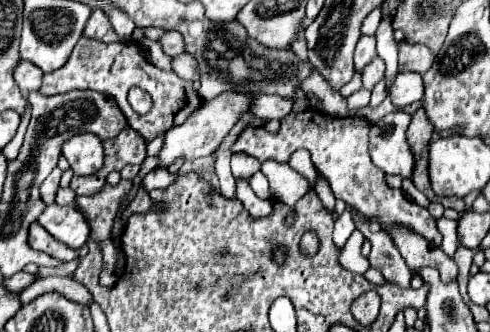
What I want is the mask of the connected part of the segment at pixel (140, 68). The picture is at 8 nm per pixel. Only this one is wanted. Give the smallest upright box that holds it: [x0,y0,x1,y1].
[40,38,202,142]

